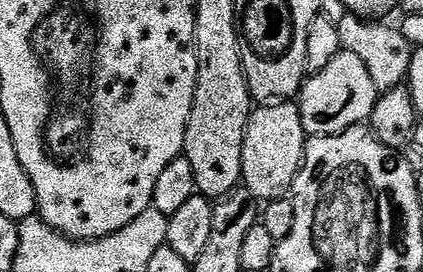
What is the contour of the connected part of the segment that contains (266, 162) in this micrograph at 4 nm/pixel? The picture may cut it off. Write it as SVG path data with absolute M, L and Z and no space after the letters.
M295 102L269 103L253 110L242 145L242 187L258 201L283 199L304 164L306 136L300 108Z

